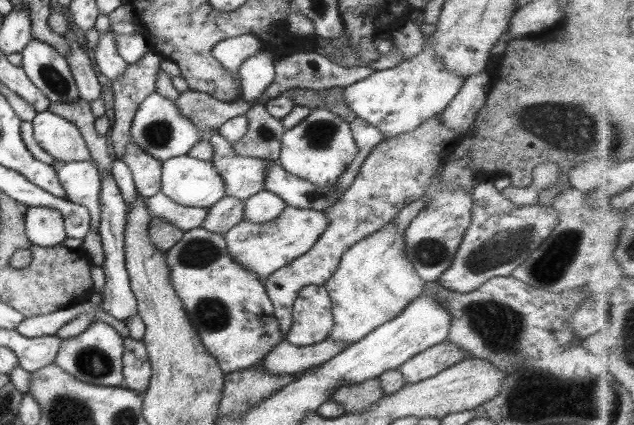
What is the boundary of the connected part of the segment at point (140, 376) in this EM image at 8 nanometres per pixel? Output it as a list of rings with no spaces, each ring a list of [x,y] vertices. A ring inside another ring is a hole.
[[[123,338],[120,387],[142,394],[149,386],[150,364],[142,341]]]

